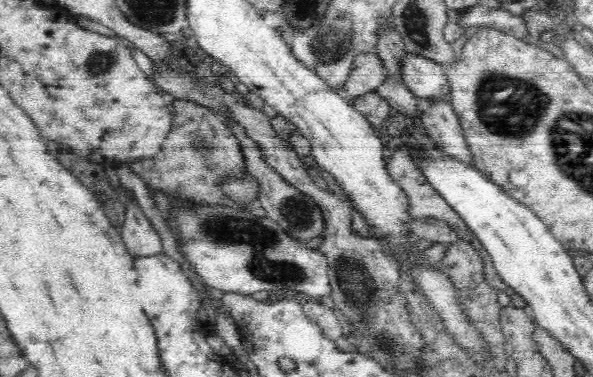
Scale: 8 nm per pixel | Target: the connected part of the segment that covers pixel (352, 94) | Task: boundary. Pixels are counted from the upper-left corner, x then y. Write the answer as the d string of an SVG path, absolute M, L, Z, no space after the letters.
M360 54L355 57L348 81L334 90L352 104L356 98L375 90L386 78L386 68L377 54Z

